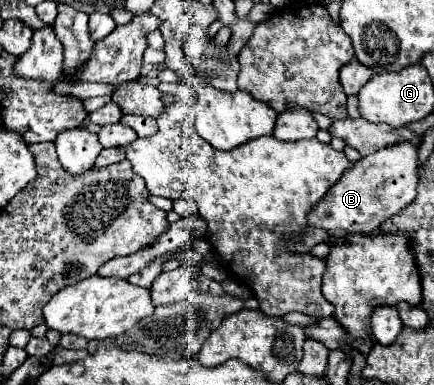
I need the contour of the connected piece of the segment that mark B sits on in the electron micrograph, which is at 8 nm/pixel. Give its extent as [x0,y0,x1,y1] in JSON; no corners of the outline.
[308,142,418,234]

